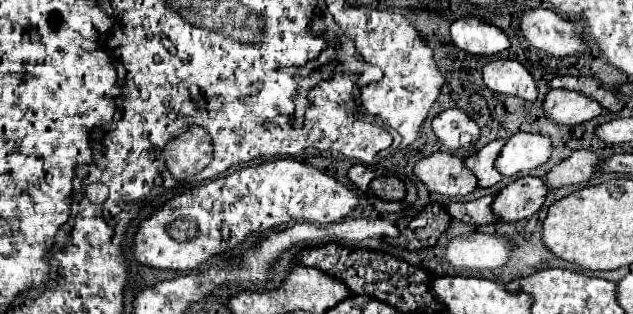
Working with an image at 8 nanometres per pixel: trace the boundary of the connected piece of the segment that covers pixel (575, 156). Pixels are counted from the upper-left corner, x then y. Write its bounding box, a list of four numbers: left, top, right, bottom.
[543,150,603,188]

